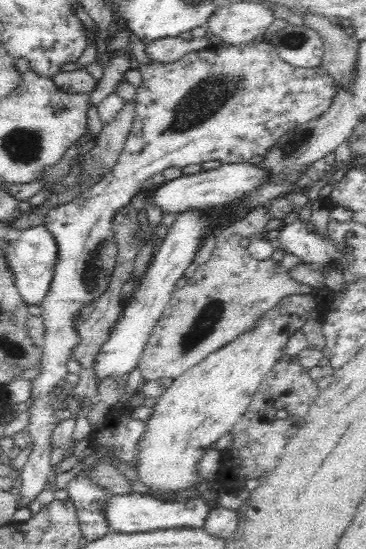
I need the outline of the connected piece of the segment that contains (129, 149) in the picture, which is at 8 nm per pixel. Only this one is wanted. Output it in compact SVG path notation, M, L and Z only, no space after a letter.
M262 39L250 45L218 45L216 48L189 52L172 64L152 62L148 66L140 65L138 69L143 82L137 89L135 98L136 114L117 164L111 172L93 184L92 188L44 216L42 226L55 239L58 258L48 292L40 304L44 340L39 348L42 349L42 356L39 356L37 365L39 372L30 380L32 404L28 409L29 422L25 428L28 429L28 437L31 439L32 452L28 454L28 459L21 468L20 508L33 506L36 495L46 487L46 478L51 474L50 456L56 448L53 447L52 434L60 420L52 407L50 392L70 373L67 364L72 360L72 351L80 342L75 329L75 318L82 312L82 308L94 304L108 288L118 252L118 243L114 235L116 214L131 203L135 193L145 181L168 168L184 169L190 164L216 160L223 164L248 163L252 157L262 157L290 128L296 125L305 126L310 120L324 114L330 106L330 98L334 96L332 85L334 80L321 66L307 69L292 66L280 59L280 55L274 51L274 46Z

